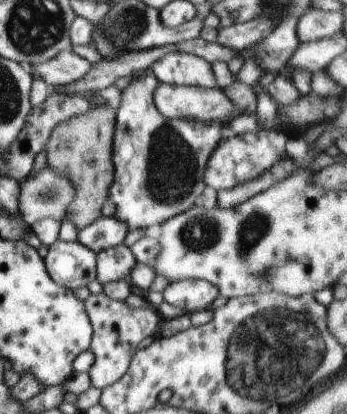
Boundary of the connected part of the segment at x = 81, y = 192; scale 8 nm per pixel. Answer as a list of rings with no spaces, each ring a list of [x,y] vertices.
[[[94,106],[87,114],[73,116],[57,124],[49,136],[46,164],[62,177],[69,178],[75,188],[73,192],[77,198],[69,204],[65,218],[71,220],[78,231],[102,216],[102,208],[109,198],[109,190],[115,180],[112,156],[115,124],[116,110],[111,106]]]

